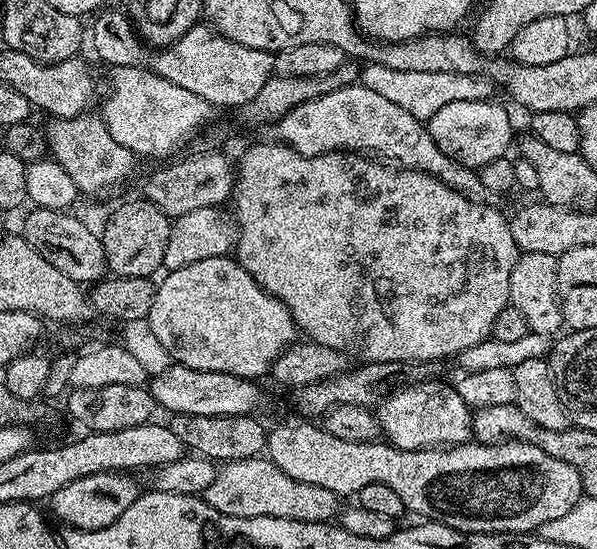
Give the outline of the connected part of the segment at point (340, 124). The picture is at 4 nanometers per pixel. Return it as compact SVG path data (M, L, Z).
M357 81L350 83L347 87L323 93L323 97L315 97L303 105L295 105L295 109L291 109L291 113L287 113L272 124L271 131L277 134L274 136L285 146L295 149L295 153L304 155L326 155L332 151L368 153L382 161L395 161L396 166L410 167L412 171L427 173L471 200L481 201L487 195L476 170L472 167L465 167L451 157L447 157L447 153L443 153L443 149L439 149L439 145L435 145L428 126L422 120L411 117L411 113L399 109L399 105L393 104L392 101L386 101L382 95L362 87Z

